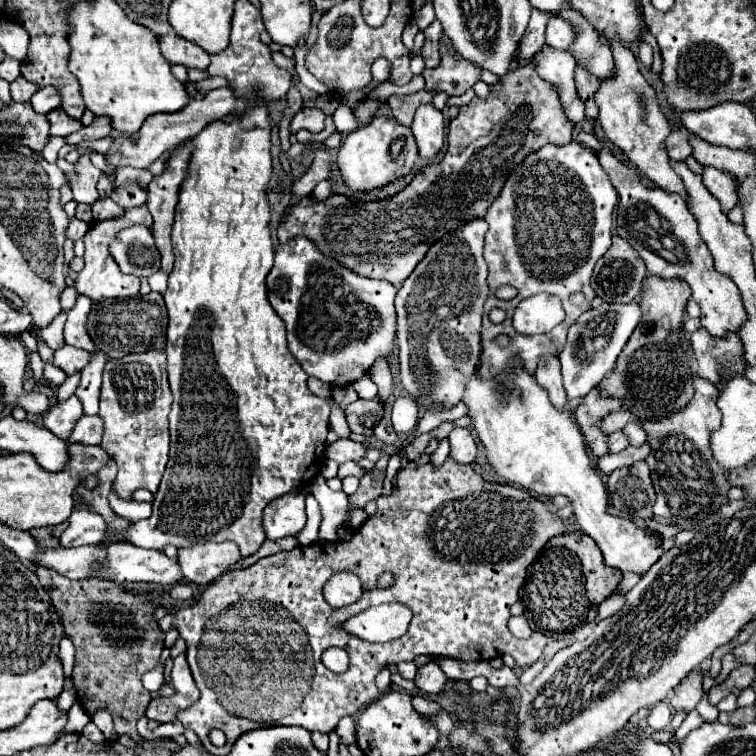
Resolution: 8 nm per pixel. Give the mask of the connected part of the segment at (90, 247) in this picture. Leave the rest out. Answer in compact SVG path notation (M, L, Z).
M146 205L136 207L132 211L126 211L124 217L114 219L114 221L98 221L96 225L92 225L92 229L84 235L84 245L86 245L86 253L84 253L84 269L78 273L76 279L76 289L80 295L90 297L94 303L100 303L104 299L126 299L126 297L134 297L140 291L140 279L134 275L124 275L120 273L120 269L116 267L116 263L112 261L112 255L108 253L108 243L116 237L116 233L128 225L152 225L152 215L148 211Z

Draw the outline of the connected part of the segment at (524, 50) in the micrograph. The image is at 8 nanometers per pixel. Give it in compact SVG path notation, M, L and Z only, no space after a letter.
M538 9L532 11L530 17L530 25L522 37L520 43L520 53L518 53L518 63L520 65L530 65L532 57L536 53L540 53L540 49L544 47L544 31L546 31L546 23L552 15L550 13L542 13Z

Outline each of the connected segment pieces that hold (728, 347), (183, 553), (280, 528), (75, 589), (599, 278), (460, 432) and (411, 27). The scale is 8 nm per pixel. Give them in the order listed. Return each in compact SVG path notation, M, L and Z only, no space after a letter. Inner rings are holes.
M698 329L690 335L690 345L698 361L698 377L718 385L722 383L720 369L728 369L732 377L744 373L744 349L736 333L716 339L708 331Z
M232 541L200 543L178 549L178 563L182 567L182 573L186 575L186 581L198 585L212 583L240 559L242 555Z
M294 489L276 501L270 501L264 509L264 531L266 537L276 541L288 535L298 535L306 525L304 499L306 489Z
M38 567L36 575L40 579L40 585L48 589L52 605L60 613L64 635L72 639L76 647L76 667L74 667L72 679L74 679L74 687L78 693L78 701L90 715L96 713L98 709L106 709L114 717L114 729L118 735L130 735L136 743L142 743L144 739L136 731L136 721L142 717L142 713L146 713L146 707L152 695L150 691L142 687L140 679L146 671L158 665L160 655L162 655L162 641L164 641L164 633L158 631L158 625L152 619L154 605L144 603L140 597L120 589L120 585L112 581L104 581L104 579L72 581L44 567Z
M614 235L606 255L596 263L592 289L606 303L634 301L646 277L646 265L628 241Z
M464 427L452 429L450 435L448 435L448 441L450 441L450 457L458 465L470 465L470 463L474 463L478 445L476 445L470 429L464 429Z
M411 19L409 23L406 25L403 34L402 34L402 41L410 51L413 49L414 46L414 38L416 34L419 32L419 28L415 20Z

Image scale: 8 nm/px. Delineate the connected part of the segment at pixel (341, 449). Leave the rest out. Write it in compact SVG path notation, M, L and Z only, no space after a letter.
M339 438L328 445L328 449L325 451L325 458L342 464L350 460L358 461L358 459L364 457L364 453L366 453L366 447L362 443L354 443L349 438Z

